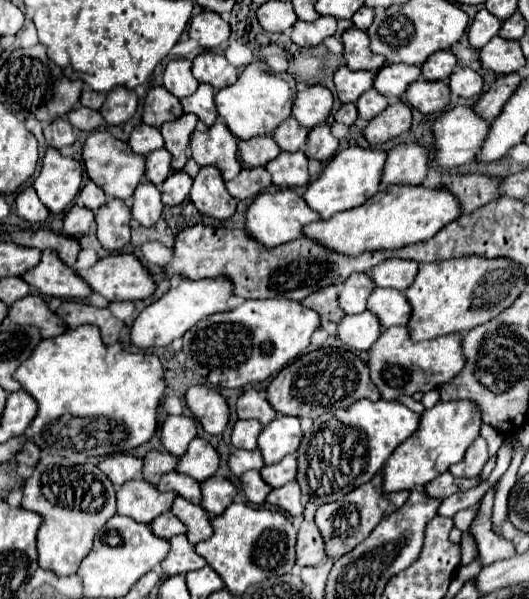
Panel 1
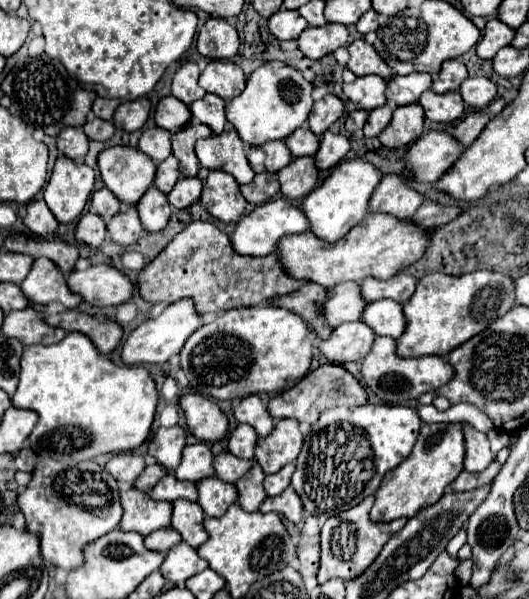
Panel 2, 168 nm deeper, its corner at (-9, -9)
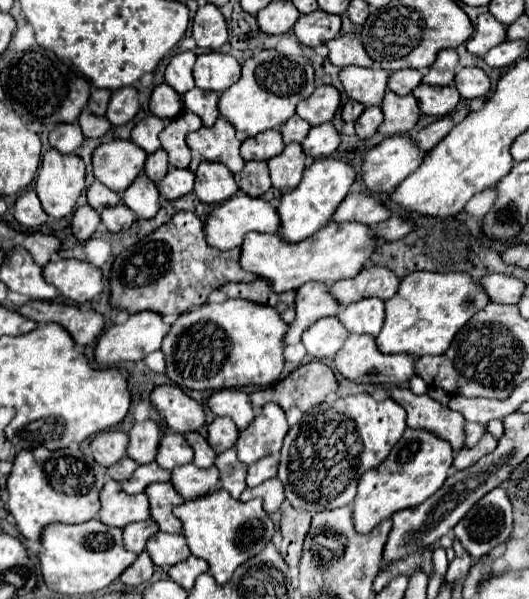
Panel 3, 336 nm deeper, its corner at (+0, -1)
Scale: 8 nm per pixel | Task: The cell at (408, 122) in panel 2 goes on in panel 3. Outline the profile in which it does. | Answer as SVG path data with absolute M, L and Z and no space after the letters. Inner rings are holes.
M386 91L382 113L384 113L384 121L378 127L378 133L388 137L388 135L408 133L416 125L420 109L412 95L400 97L400 95L394 95L392 91Z

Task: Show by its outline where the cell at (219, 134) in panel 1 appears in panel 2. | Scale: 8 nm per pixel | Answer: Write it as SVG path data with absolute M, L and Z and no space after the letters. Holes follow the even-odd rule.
M231 127L221 135L211 135L207 139L199 139L195 143L195 153L203 167L219 169L231 173L239 185L249 183L255 173L245 157L243 141L239 139L237 131Z

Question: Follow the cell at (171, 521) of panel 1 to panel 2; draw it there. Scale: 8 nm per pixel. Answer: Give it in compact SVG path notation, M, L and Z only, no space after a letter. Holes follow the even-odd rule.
M165 527L165 529L157 529L153 533L149 533L145 537L145 547L149 551L161 551L161 553L167 553L173 545L177 545L181 541L181 537L177 535L177 531L173 531L171 527Z

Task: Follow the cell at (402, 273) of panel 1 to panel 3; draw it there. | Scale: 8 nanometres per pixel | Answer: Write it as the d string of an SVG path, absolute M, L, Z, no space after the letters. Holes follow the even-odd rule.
M368 265L356 277L336 281L330 287L330 293L342 305L350 305L366 297L380 297L382 301L386 301L392 295L396 295L398 285L400 285L400 279L392 271L388 271L388 267Z

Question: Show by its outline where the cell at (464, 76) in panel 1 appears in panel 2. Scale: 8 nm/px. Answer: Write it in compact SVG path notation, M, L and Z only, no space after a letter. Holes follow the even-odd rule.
M467 77L461 83L463 101L471 107L487 107L493 99L497 99L497 85L487 77Z

